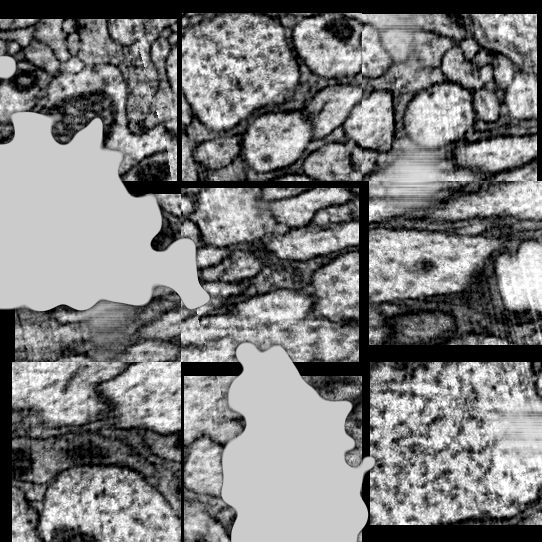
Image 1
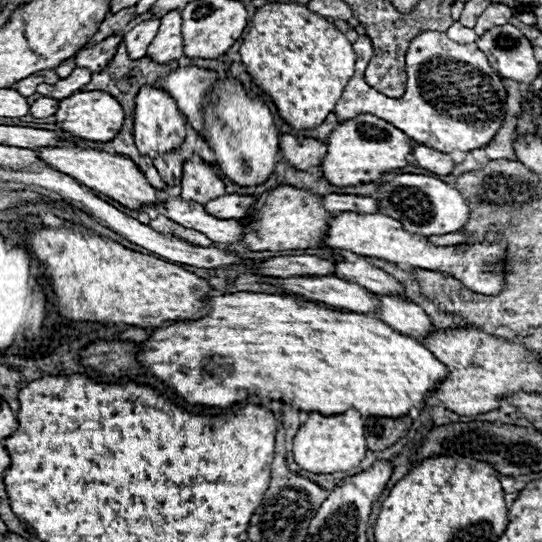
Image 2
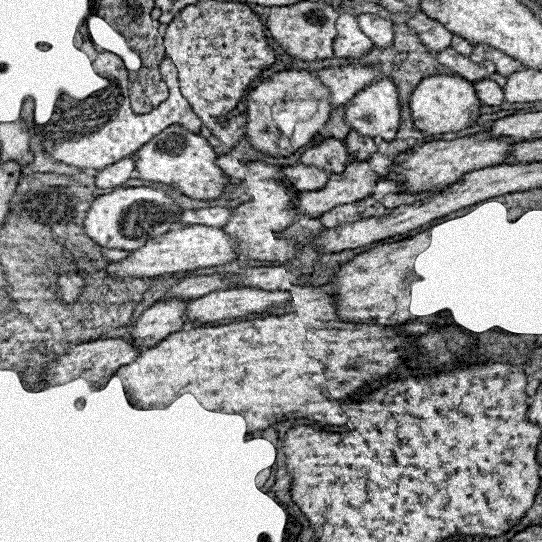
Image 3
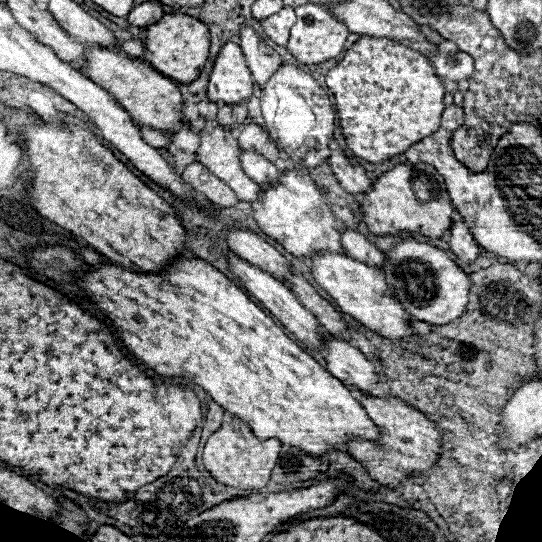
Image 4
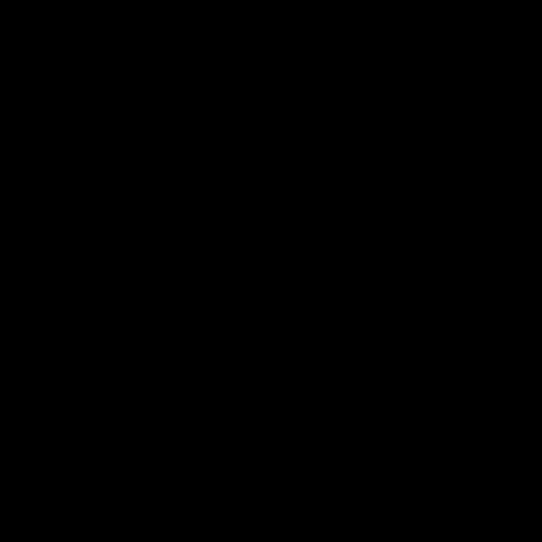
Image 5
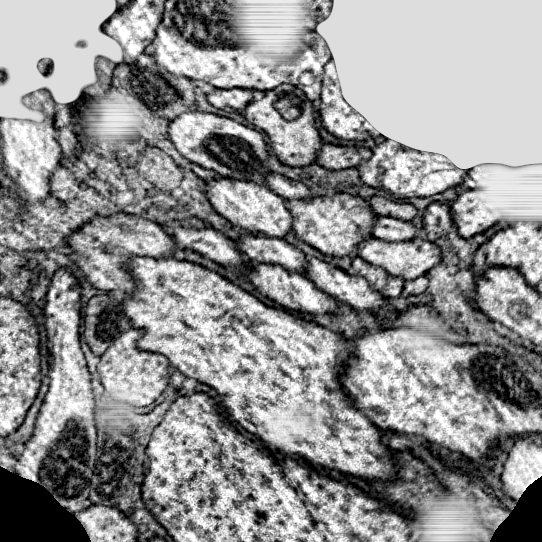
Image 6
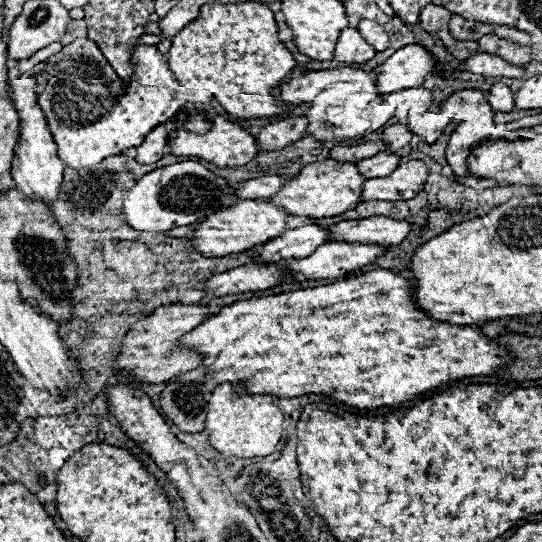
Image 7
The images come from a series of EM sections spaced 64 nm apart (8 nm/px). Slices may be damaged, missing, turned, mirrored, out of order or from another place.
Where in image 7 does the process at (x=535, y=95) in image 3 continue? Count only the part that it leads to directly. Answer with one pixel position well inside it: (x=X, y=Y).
(x=538, y=92)

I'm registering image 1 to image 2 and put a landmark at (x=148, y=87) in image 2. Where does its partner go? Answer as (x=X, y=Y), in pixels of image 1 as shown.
(x=387, y=90)

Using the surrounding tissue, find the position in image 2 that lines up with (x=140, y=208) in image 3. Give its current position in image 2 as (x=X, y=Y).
(x=402, y=192)

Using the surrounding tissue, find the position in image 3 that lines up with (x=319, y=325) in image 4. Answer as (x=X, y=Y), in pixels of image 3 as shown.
(x=214, y=293)

